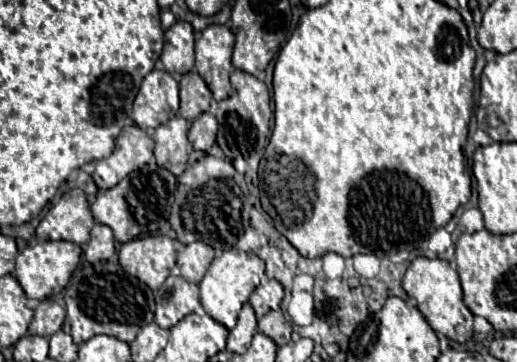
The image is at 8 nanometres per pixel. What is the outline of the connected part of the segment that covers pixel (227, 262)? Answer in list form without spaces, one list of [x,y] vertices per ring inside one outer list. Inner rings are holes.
[[[237,249],[219,251],[219,255],[213,259],[211,267],[207,269],[205,277],[199,283],[201,305],[207,311],[207,315],[211,315],[215,321],[225,325],[227,329],[233,329],[243,303],[247,303],[249,295],[259,285],[259,273],[265,273],[265,263],[257,255],[237,251]]]

